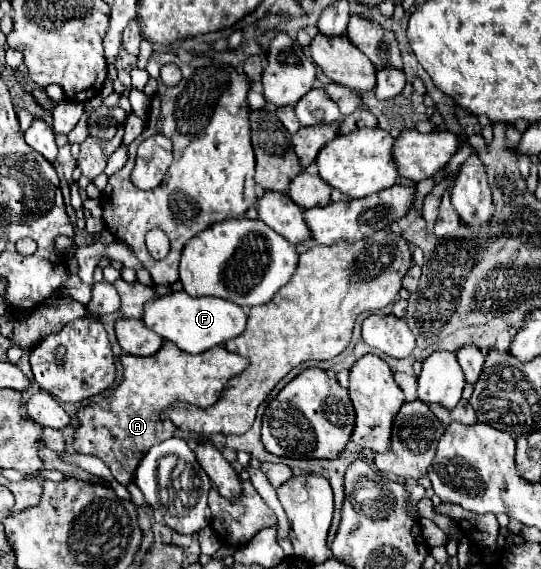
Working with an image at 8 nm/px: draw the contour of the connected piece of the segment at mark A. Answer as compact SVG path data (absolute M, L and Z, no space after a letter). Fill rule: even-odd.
M164 342L156 354L146 358L120 354L120 362L124 366L124 380L106 398L108 412L98 412L98 404L78 410L80 428L76 430L74 448L78 454L98 456L112 470L112 476L124 486L132 482L134 472L148 448L174 435L174 424L169 420L160 420L164 408L176 400L190 402L198 408L212 406L220 398L228 378L242 372L250 364L248 358L228 352L224 346L208 348L200 354L186 354L170 342Z

